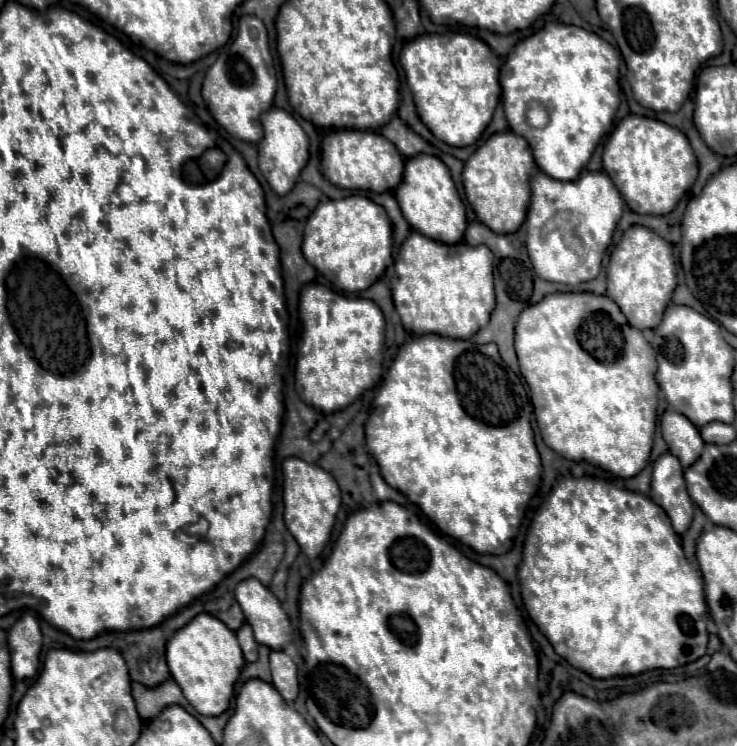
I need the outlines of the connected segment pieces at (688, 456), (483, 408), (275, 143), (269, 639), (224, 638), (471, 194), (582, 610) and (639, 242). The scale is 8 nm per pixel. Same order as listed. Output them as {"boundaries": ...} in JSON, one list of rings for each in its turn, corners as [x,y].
{"boundaries":[[[[666,409],[660,419],[660,429],[670,453],[674,453],[674,457],[682,461],[682,467],[688,469],[700,457],[704,447],[698,427],[688,417],[682,417],[682,413]]],[[[420,335],[420,337],[412,337],[410,341],[406,341],[400,347],[394,363],[390,365],[390,369],[386,373],[384,383],[380,385],[380,389],[376,393],[374,411],[366,423],[366,447],[368,447],[370,455],[376,459],[376,463],[380,465],[380,473],[382,473],[384,481],[390,487],[398,489],[400,493],[404,493],[412,503],[416,503],[428,515],[432,523],[438,525],[438,529],[442,533],[472,547],[476,553],[502,555],[512,549],[512,539],[518,535],[518,527],[524,519],[528,501],[532,499],[532,495],[536,493],[538,483],[540,483],[542,463],[540,463],[540,455],[536,451],[530,417],[532,417],[532,405],[530,405],[528,393],[526,393],[522,381],[514,375],[514,371],[502,361],[498,347],[494,343],[476,345],[472,341],[454,341],[454,339],[446,339],[446,337],[438,337],[438,335]]],[[[270,109],[262,115],[264,139],[258,143],[258,165],[276,195],[286,195],[300,181],[300,173],[310,159],[310,139],[300,123],[284,109]]],[[[250,577],[238,583],[236,601],[240,603],[246,621],[254,629],[254,637],[260,645],[270,649],[284,649],[290,643],[292,629],[290,619],[280,607],[280,601],[258,579]]],[[[208,613],[196,615],[170,637],[166,645],[166,661],[172,679],[180,685],[184,697],[200,715],[222,715],[230,707],[234,683],[246,663],[236,641],[236,633]]],[[[504,131],[494,133],[482,147],[478,147],[466,161],[462,179],[466,197],[476,211],[476,217],[498,235],[516,233],[526,219],[530,207],[530,179],[534,159],[524,137]]],[[[562,477],[562,479],[558,479],[558,483],[554,485],[546,503],[538,509],[538,513],[528,529],[528,535],[524,541],[524,557],[522,557],[522,565],[518,569],[518,579],[520,579],[520,593],[522,593],[524,607],[526,607],[528,615],[532,617],[532,621],[538,625],[538,629],[552,643],[554,651],[560,657],[564,657],[570,665],[578,667],[580,671],[584,671],[596,679],[638,675],[638,673],[652,671],[652,669],[672,669],[672,667],[692,663],[692,661],[700,659],[702,655],[706,655],[708,607],[706,607],[706,597],[704,597],[702,573],[696,571],[684,557],[684,551],[680,545],[680,535],[674,533],[664,509],[642,493],[620,489],[620,487],[612,485],[610,481],[594,479],[594,477],[582,477],[582,479]]],[[[634,225],[614,247],[608,263],[608,297],[622,309],[628,323],[636,329],[654,329],[676,289],[676,265],[672,245],[652,229]]]]}

